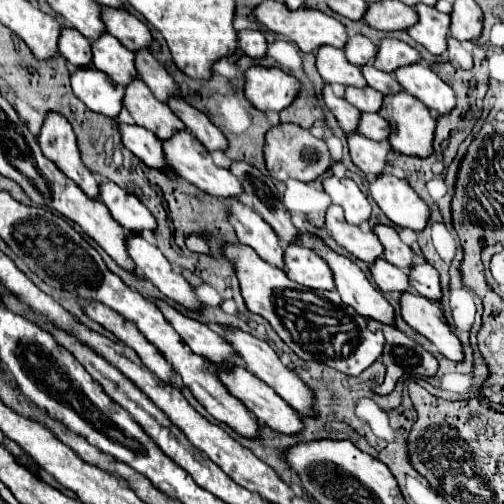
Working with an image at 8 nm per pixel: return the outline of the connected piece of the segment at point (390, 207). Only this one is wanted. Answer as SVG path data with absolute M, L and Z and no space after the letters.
M382 172L368 180L368 190L380 210L400 228L424 230L430 210L424 200L408 186L404 178L396 178L390 172Z

